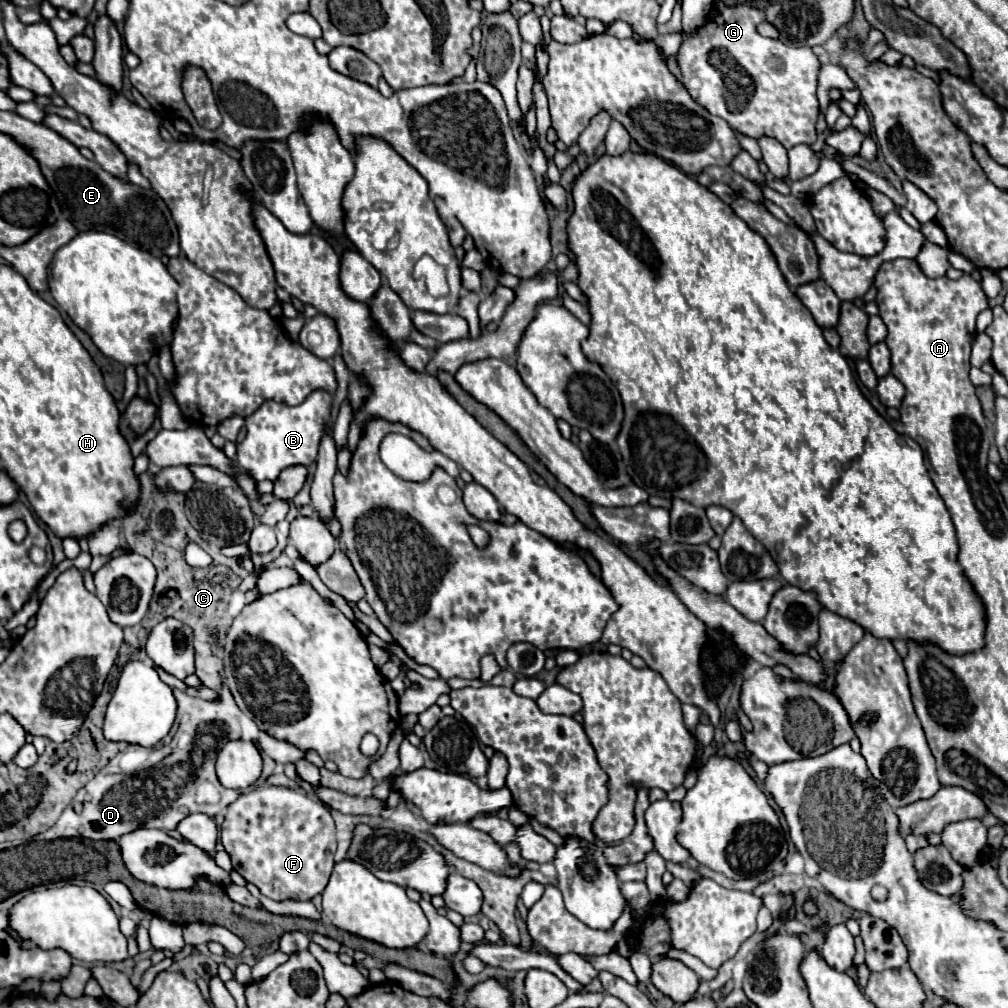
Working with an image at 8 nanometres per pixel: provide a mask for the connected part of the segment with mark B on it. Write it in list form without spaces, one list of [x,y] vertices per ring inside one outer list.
[[[315,390],[302,404],[298,404],[294,408],[288,404],[266,404],[264,402],[252,416],[246,418],[246,430],[248,430],[246,438],[240,444],[236,444],[238,464],[244,464],[244,468],[248,468],[252,472],[252,476],[256,476],[258,482],[260,480],[276,480],[284,468],[294,466],[294,464],[310,466],[318,456],[318,446],[326,432],[330,410],[332,410],[332,396],[324,390]]]

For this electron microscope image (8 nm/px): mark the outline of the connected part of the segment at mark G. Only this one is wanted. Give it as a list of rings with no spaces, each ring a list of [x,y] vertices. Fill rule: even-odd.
[[[718,4],[716,14],[710,22],[706,22],[702,28],[696,30],[692,36],[684,36],[684,42],[676,54],[680,68],[682,68],[682,84],[690,92],[690,96],[704,106],[710,114],[724,118],[732,130],[736,130],[742,136],[750,136],[754,140],[760,140],[762,136],[776,138],[784,148],[792,148],[796,144],[814,144],[816,142],[816,120],[818,120],[818,100],[816,100],[816,88],[818,88],[818,72],[820,72],[820,60],[810,48],[788,48],[780,44],[780,40],[764,38],[756,32],[756,24],[760,24],[764,18],[762,10],[738,4],[734,8],[728,8],[726,4]],[[732,56],[732,106],[726,104],[726,78],[724,78],[724,66],[726,60]]]

